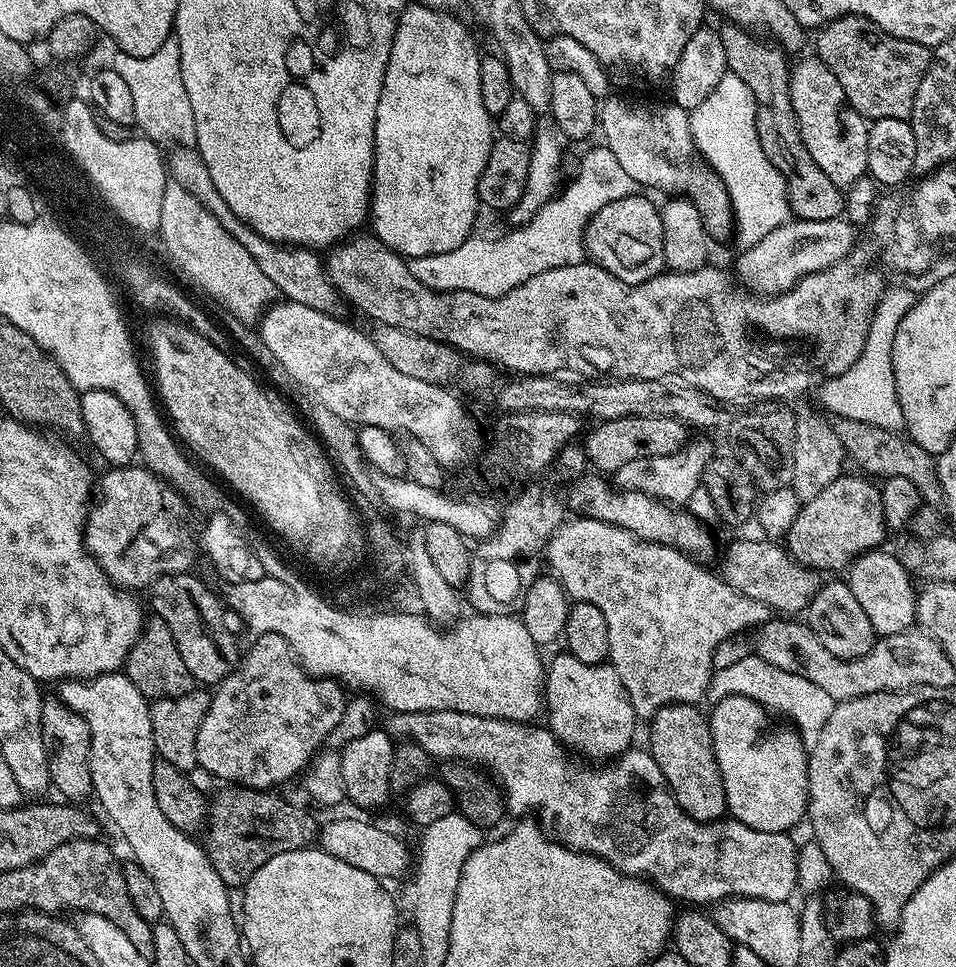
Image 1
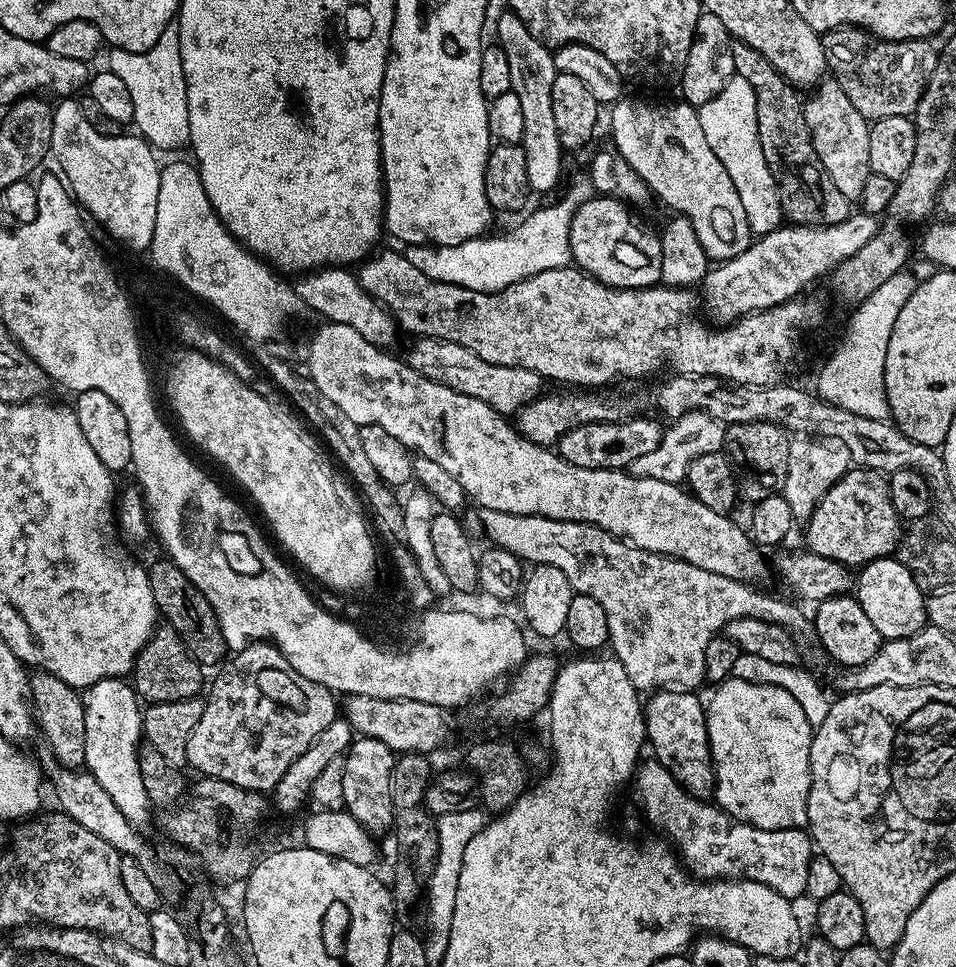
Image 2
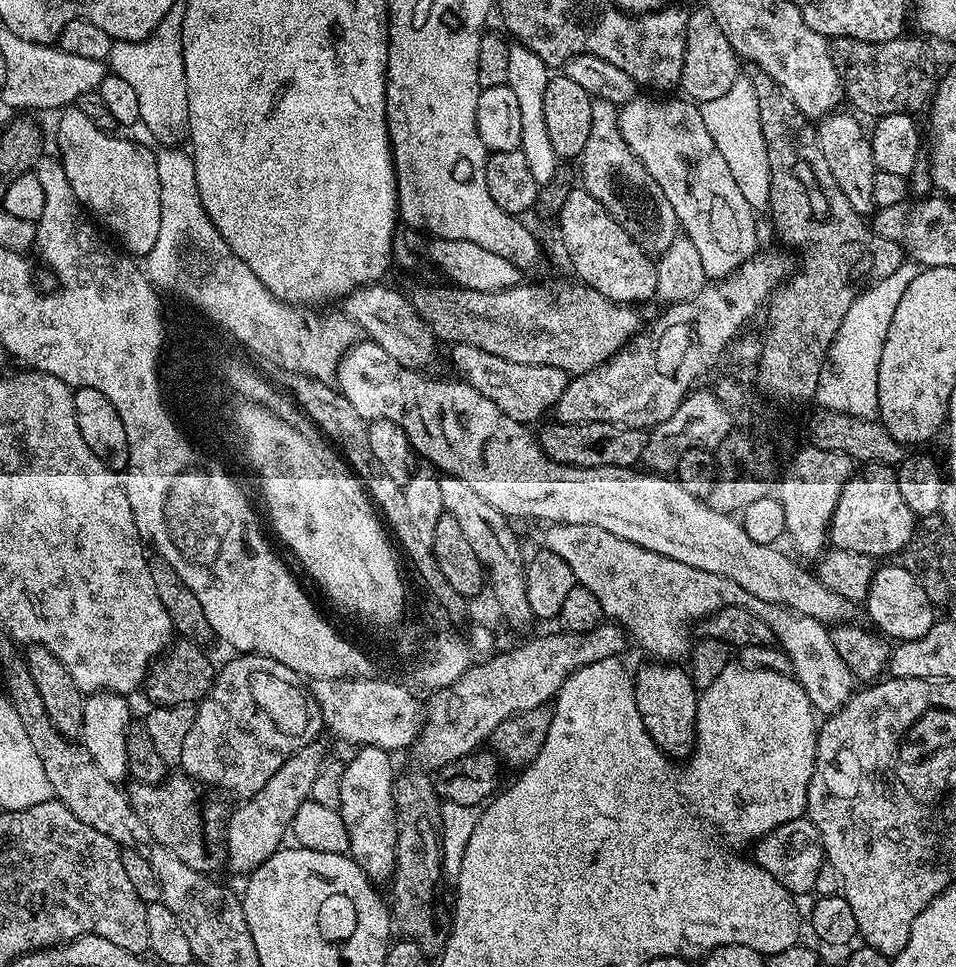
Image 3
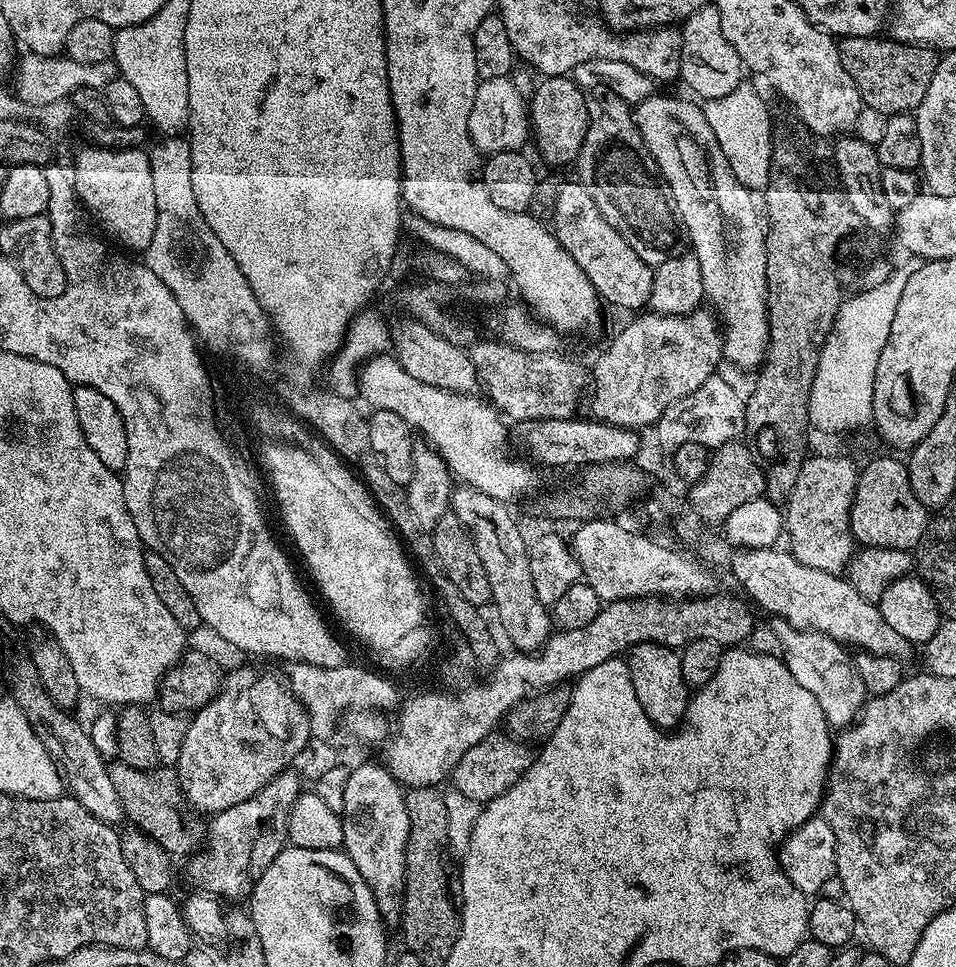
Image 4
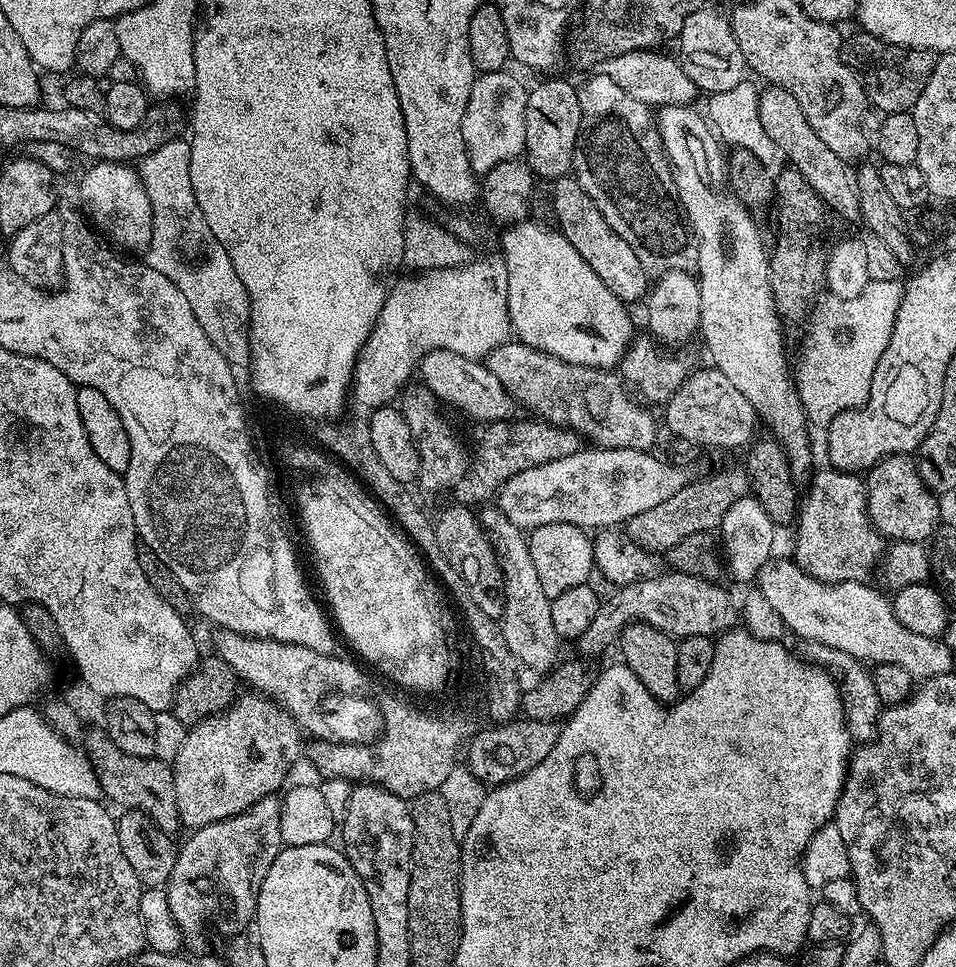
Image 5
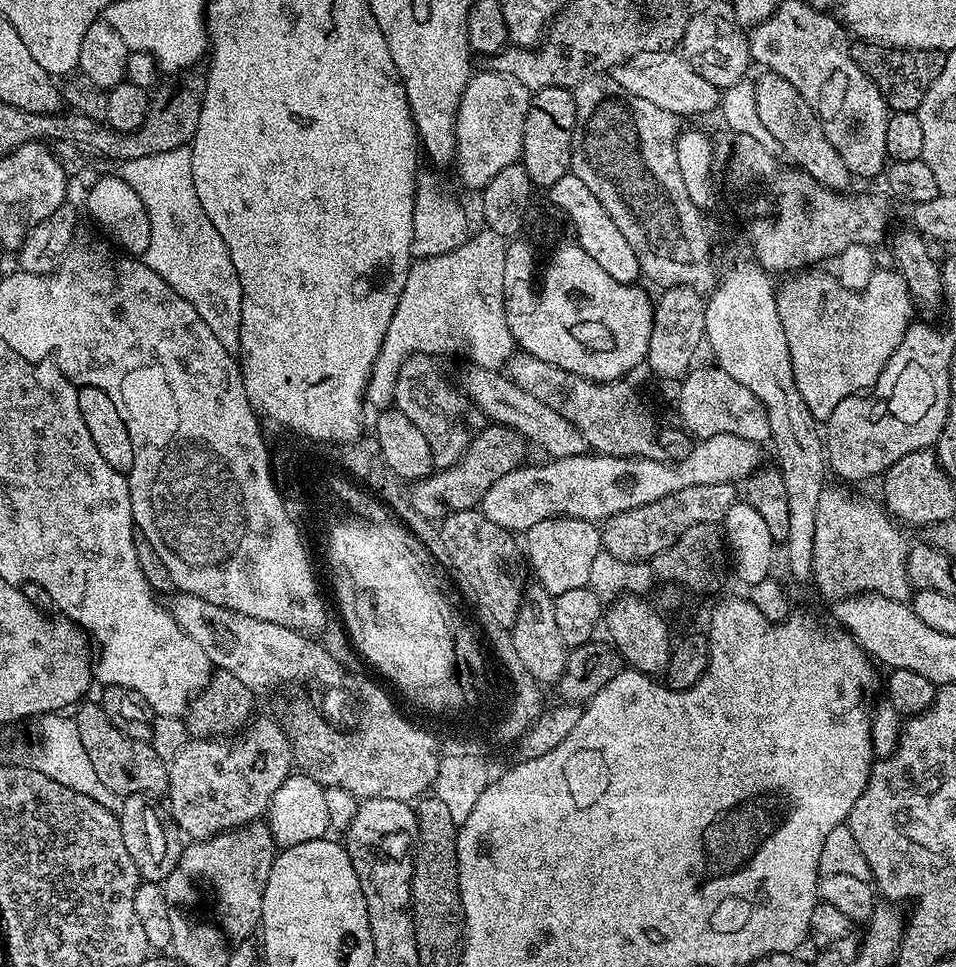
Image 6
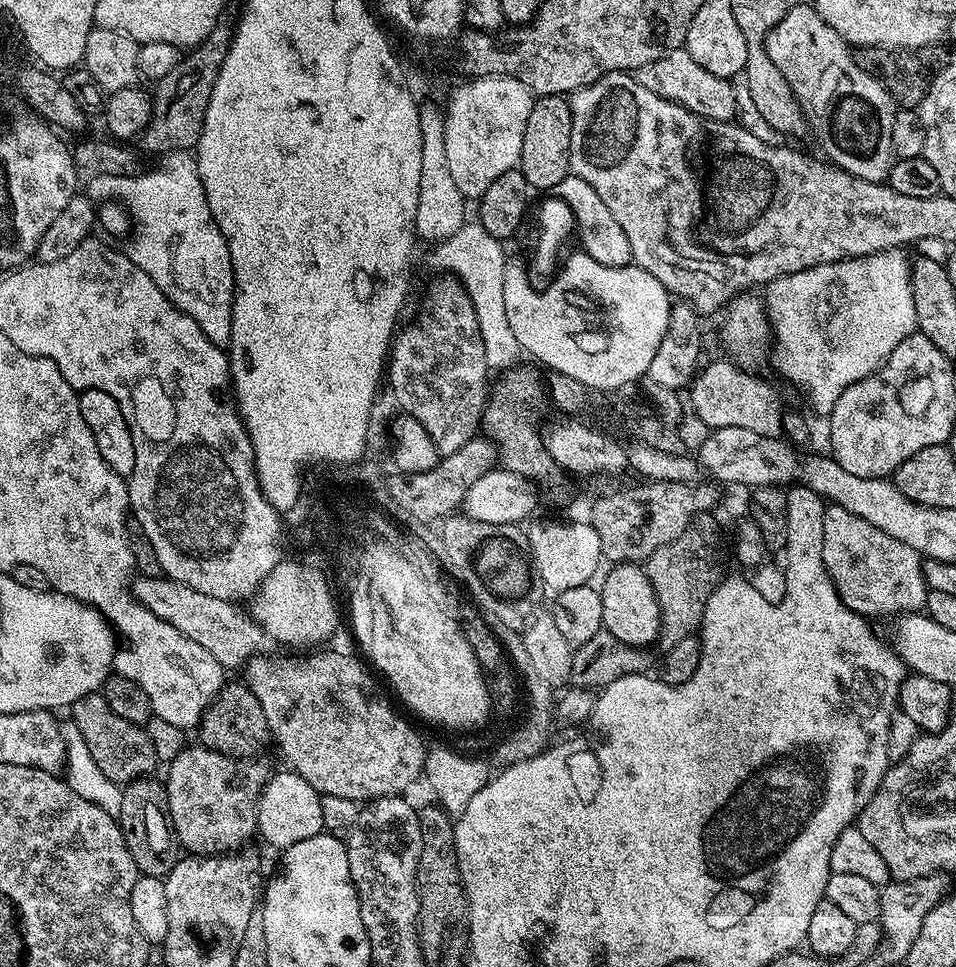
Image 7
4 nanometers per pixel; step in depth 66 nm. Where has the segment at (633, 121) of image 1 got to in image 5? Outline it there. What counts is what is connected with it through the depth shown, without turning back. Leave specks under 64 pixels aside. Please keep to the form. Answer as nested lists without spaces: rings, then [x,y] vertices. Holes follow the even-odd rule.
[[[666,105],[659,109],[656,116],[656,126],[660,129],[660,141],[664,147],[664,152],[668,155],[668,165],[672,167],[672,177],[676,183],[676,189],[678,190],[678,198],[680,199],[681,209],[686,217],[686,223],[695,237],[694,243],[696,245],[696,258],[694,261],[695,267],[700,267],[698,271],[698,279],[700,282],[700,293],[702,294],[702,314],[700,315],[700,330],[699,335],[704,336],[704,344],[708,347],[708,356],[714,367],[722,374],[726,374],[726,379],[732,383],[733,386],[738,386],[738,390],[742,394],[746,394],[746,398],[754,406],[754,410],[757,415],[766,423],[772,427],[771,435],[782,446],[782,450],[786,454],[786,458],[790,462],[790,470],[792,471],[792,477],[798,482],[804,482],[811,477],[814,471],[814,465],[812,465],[812,440],[808,437],[808,431],[810,431],[810,425],[808,423],[808,415],[804,413],[804,407],[800,401],[800,395],[796,392],[796,381],[794,379],[793,371],[788,368],[788,362],[786,360],[786,352],[784,350],[784,342],[782,340],[782,321],[780,315],[776,312],[774,306],[774,294],[772,293],[772,287],[770,286],[770,274],[768,273],[768,258],[770,255],[769,249],[764,248],[764,240],[760,237],[760,228],[756,225],[756,220],[747,212],[749,209],[746,207],[745,201],[741,200],[739,195],[735,191],[730,190],[730,168],[724,165],[724,152],[721,141],[718,139],[711,123],[703,115],[700,116],[695,112],[695,107],[689,105]]]

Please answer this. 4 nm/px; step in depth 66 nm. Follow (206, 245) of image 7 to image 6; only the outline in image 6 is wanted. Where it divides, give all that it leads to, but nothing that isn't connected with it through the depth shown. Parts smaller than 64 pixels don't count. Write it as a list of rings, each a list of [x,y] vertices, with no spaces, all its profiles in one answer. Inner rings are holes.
[[[152,208],[149,218],[150,242],[142,255],[144,263],[161,276],[175,292],[182,294],[194,310],[210,326],[214,338],[226,346],[226,350],[236,354],[240,351],[240,323],[242,322],[242,286],[238,282],[238,270],[230,258],[222,234],[214,230],[210,218],[200,216],[196,208]],[[168,220],[180,220],[180,228],[172,228]]]

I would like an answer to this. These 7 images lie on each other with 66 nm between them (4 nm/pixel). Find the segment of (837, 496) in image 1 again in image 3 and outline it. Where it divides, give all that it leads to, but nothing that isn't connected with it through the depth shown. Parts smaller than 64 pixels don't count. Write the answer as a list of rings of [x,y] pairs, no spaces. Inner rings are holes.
[[[869,464],[844,483],[842,494],[834,506],[832,521],[828,523],[828,538],[832,548],[873,558],[892,558],[895,552],[896,555],[903,553],[917,527],[918,518],[910,506],[906,506],[898,490],[896,468],[887,464]]]

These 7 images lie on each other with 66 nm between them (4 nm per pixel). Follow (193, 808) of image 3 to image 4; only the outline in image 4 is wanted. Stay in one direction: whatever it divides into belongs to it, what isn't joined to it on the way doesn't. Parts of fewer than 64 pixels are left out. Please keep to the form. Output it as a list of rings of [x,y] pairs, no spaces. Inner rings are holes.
[[[123,762],[113,763],[109,767],[110,782],[114,782],[114,791],[117,792],[120,799],[120,807],[123,815],[133,820],[135,827],[141,832],[147,832],[162,850],[166,850],[168,855],[173,858],[188,858],[201,847],[202,844],[202,824],[200,828],[201,817],[194,814],[187,800],[184,798],[184,787],[180,785],[180,775],[172,766],[156,766],[151,770],[135,768]]]

